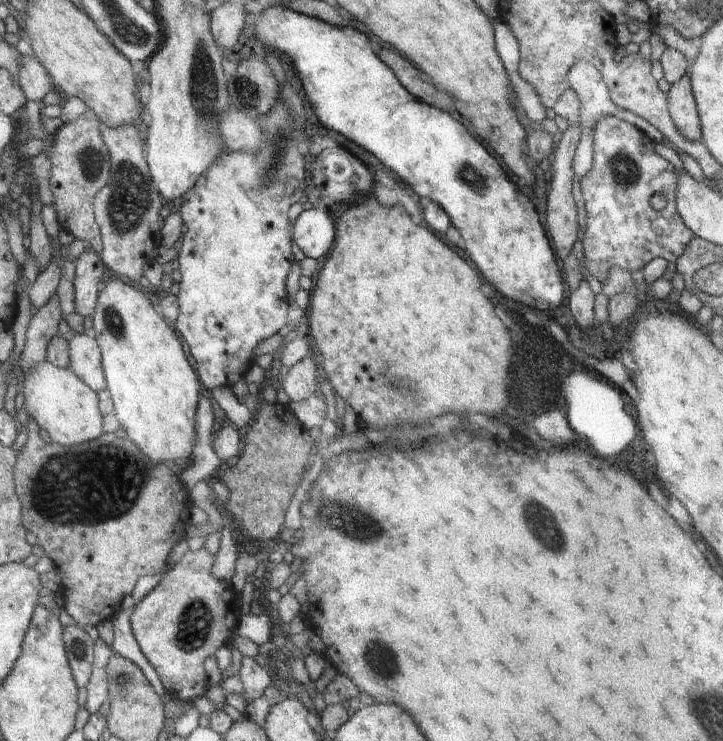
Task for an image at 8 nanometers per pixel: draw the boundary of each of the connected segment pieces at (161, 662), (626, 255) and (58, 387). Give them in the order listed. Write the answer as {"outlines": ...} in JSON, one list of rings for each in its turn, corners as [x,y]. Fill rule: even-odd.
{"outlines":[[[[204,547],[195,552],[189,551],[170,572],[164,574],[156,588],[129,611],[134,639],[144,657],[156,670],[160,678],[159,687],[178,702],[194,702],[198,696],[204,696],[208,686],[204,660],[214,658],[216,650],[228,642],[230,632],[236,626],[239,595],[232,593],[230,582],[222,582],[212,576],[214,560],[216,555]]],[[[606,116],[595,125],[593,166],[579,181],[587,212],[583,263],[601,283],[614,268],[632,273],[656,256],[676,262],[696,235],[677,210],[677,174],[672,164],[652,152],[652,141],[628,121]],[[656,194],[666,200],[662,210],[654,210],[650,204]]],[[[44,360],[26,375],[24,382],[26,409],[39,429],[50,435],[52,443],[64,446],[90,442],[102,435],[102,416],[98,410],[98,396],[72,370],[57,368]]]]}

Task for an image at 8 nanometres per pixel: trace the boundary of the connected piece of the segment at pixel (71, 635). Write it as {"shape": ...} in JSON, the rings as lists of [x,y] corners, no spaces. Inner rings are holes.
{"shape":[[[74,622],[66,626],[65,646],[69,664],[74,664],[73,676],[78,676],[78,684],[86,687],[92,678],[96,660],[96,639],[90,637],[84,628]]]}

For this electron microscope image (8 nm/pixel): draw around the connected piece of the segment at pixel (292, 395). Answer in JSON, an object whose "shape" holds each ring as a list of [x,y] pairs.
{"shape":[[[306,355],[291,366],[280,384],[292,403],[300,404],[310,394],[316,394],[316,366],[312,358]]]}

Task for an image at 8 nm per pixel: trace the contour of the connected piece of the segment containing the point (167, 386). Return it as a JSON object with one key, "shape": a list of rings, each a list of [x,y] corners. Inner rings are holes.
{"shape":[[[112,276],[106,291],[101,293],[97,301],[97,311],[93,313],[94,334],[101,348],[101,361],[104,363],[105,380],[115,416],[120,426],[126,430],[128,438],[146,452],[156,464],[164,460],[174,461],[188,458],[196,444],[196,406],[200,394],[200,382],[180,346],[176,332],[164,324],[160,314],[150,306],[148,298],[137,287],[120,282],[120,278]]]}

